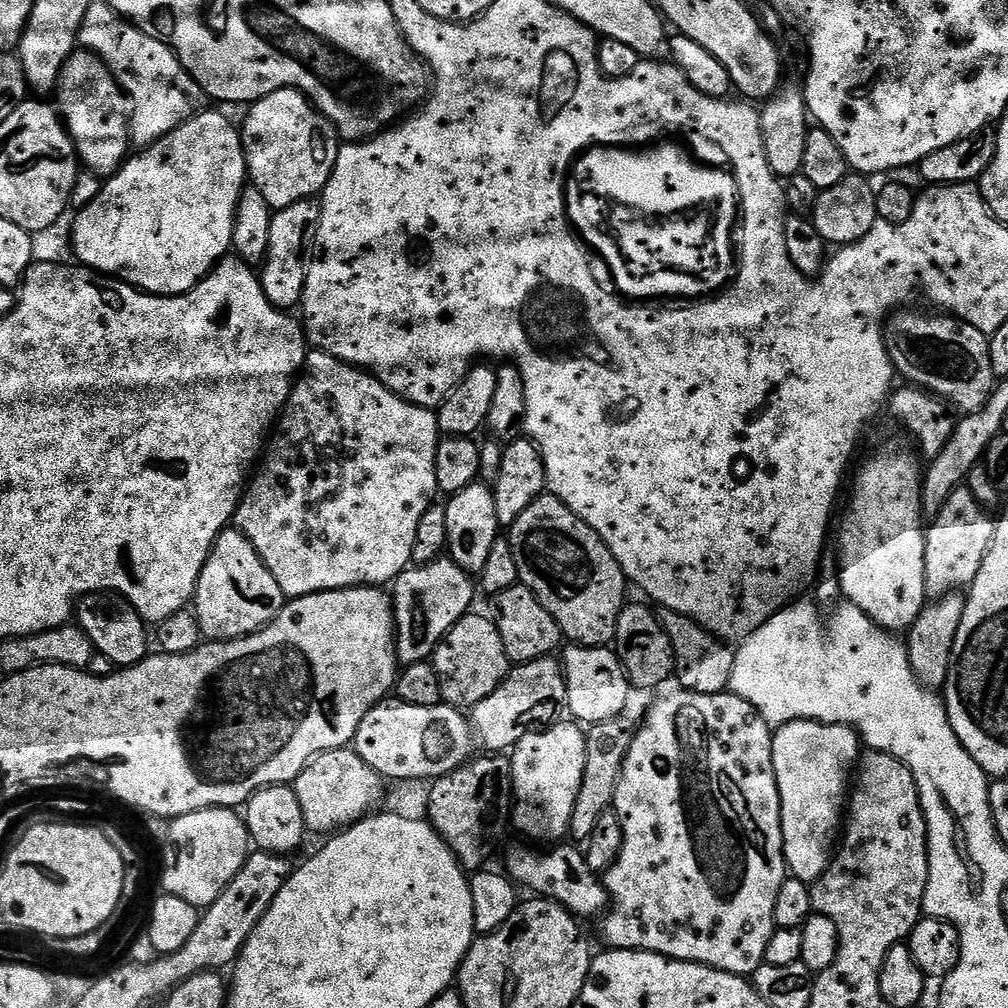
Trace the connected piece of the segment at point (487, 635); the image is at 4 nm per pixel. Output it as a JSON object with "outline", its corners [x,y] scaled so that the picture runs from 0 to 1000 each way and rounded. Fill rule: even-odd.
{"outline":[[[465,609],[458,612],[434,639],[427,658],[437,674],[439,697],[457,704],[467,703],[468,699],[490,688],[506,666],[506,656],[498,641],[498,633],[483,610]]]}

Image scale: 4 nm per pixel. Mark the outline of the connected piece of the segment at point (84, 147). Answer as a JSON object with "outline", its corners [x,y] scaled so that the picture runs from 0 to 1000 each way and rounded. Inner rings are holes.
{"outline":[[[86,50],[72,52],[60,70],[54,103],[75,144],[78,162],[100,177],[116,170],[129,151],[129,103],[101,58]]]}

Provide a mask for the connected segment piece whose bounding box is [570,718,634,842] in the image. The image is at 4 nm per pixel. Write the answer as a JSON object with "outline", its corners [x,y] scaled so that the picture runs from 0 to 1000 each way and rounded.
{"outline":[[[612,712],[593,716],[582,723],[581,764],[577,768],[577,780],[573,784],[565,820],[568,834],[582,835],[589,823],[589,818],[593,816],[593,812],[597,812],[597,808],[607,802],[607,793],[611,787],[615,765],[629,729],[628,719],[618,718],[617,715],[618,713]]]}

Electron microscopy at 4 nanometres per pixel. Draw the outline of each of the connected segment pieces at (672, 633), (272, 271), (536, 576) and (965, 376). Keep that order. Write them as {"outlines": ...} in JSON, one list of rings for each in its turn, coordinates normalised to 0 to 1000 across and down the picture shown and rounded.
{"outlines":[[[[655,603],[653,607],[659,628],[665,633],[667,644],[671,650],[669,675],[678,686],[688,688],[707,690],[713,687],[723,686],[724,669],[728,669],[729,646],[712,631],[707,631],[684,611],[670,607],[664,603]]],[[[313,197],[292,200],[292,204],[284,204],[270,211],[268,242],[256,273],[264,296],[276,307],[293,307],[302,294],[306,260],[312,250],[316,219],[317,204]]],[[[538,490],[503,525],[502,535],[510,550],[510,558],[514,562],[515,578],[520,579],[546,605],[546,609],[554,617],[557,628],[563,631],[568,640],[580,643],[593,643],[602,640],[611,629],[611,614],[621,602],[619,595],[619,579],[621,572],[615,559],[603,545],[597,533],[577,514],[573,514],[547,490]]],[[[890,309],[876,322],[886,366],[892,372],[894,369],[902,382],[932,393],[949,410],[971,409],[990,377],[982,363],[981,330],[972,329],[943,312],[920,313],[917,310],[901,309]]]]}

